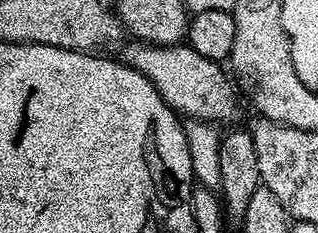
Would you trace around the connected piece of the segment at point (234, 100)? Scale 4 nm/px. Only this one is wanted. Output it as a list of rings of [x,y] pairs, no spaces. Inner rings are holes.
[[[131,41],[124,49],[121,59],[127,66],[140,71],[155,86],[167,106],[180,116],[212,125],[222,125],[221,123],[233,122],[239,115],[240,96],[228,72],[223,72],[219,68],[222,66],[216,60],[201,57],[201,53],[194,51],[190,45],[158,47],[155,43]]]

